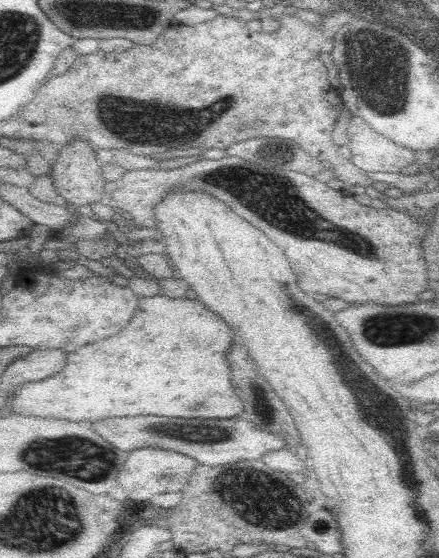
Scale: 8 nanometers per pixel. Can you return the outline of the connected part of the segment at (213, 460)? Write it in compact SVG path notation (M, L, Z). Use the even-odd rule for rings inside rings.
M129 417L129 419L107 419L93 425L93 429L121 451L133 451L139 447L161 447L173 449L193 457L201 465L223 467L229 463L258 461L267 453L288 450L283 436L271 433L242 417L223 419L179 419L169 417Z

